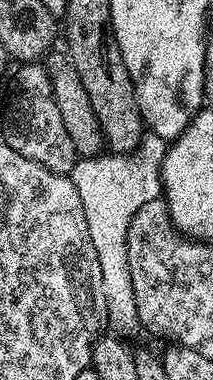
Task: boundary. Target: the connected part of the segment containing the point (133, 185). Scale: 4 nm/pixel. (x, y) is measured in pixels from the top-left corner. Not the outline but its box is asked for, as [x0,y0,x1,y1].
[69,131,168,339]

